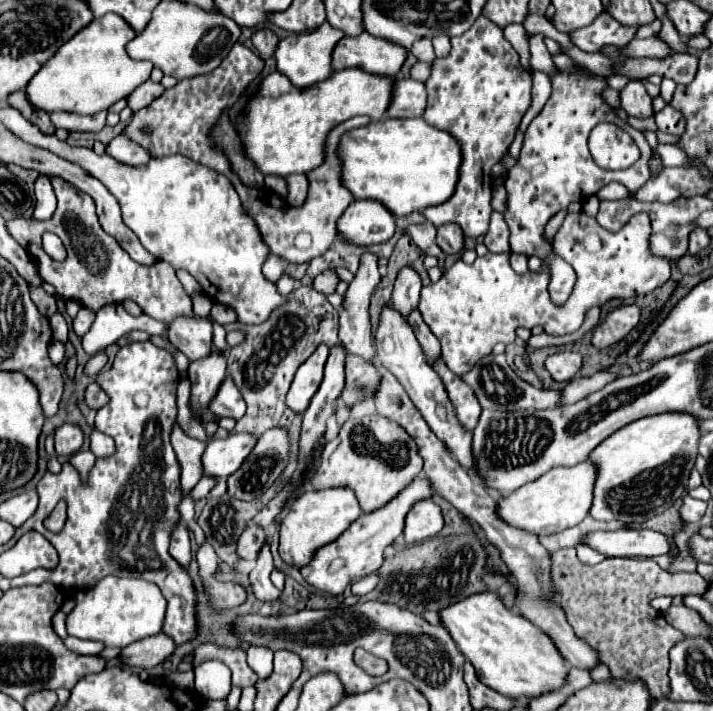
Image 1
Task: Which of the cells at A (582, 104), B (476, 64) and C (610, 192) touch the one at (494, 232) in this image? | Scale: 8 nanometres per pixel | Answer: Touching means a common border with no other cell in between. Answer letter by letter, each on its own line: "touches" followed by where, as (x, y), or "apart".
A: touches (509, 232)
B: touches (488, 223)
C: apart

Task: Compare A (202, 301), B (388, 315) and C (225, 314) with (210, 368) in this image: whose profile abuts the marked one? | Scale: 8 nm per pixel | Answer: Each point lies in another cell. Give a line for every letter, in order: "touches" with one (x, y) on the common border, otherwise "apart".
A: apart
B: apart
C: apart

